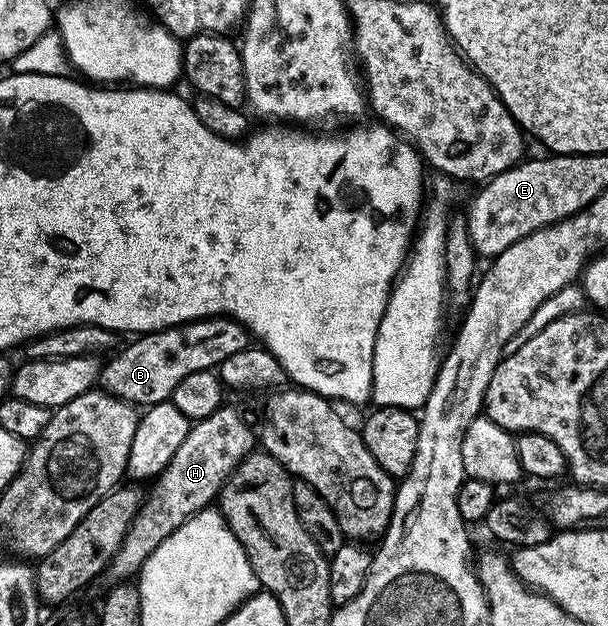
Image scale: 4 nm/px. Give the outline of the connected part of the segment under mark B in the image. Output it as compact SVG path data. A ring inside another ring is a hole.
M198 318L183 326L151 330L135 337L122 351L119 349L100 370L100 386L107 394L122 398L138 408L154 406L173 399L176 384L192 372L214 370L228 356L244 352L252 345L252 335L234 318Z

